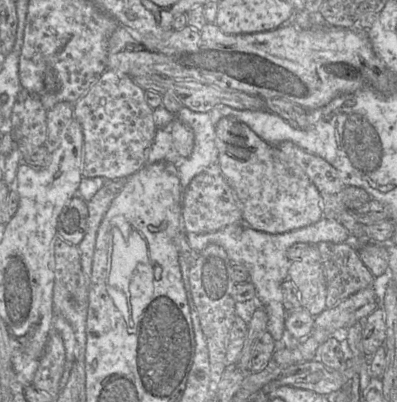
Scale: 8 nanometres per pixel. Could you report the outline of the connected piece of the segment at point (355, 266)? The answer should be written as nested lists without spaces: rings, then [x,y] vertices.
[[[322,242],[317,244],[317,247],[324,266],[327,288],[326,307],[328,309],[335,307],[360,290],[373,286],[376,278],[361,260],[358,248],[354,243],[344,242],[335,244]]]

